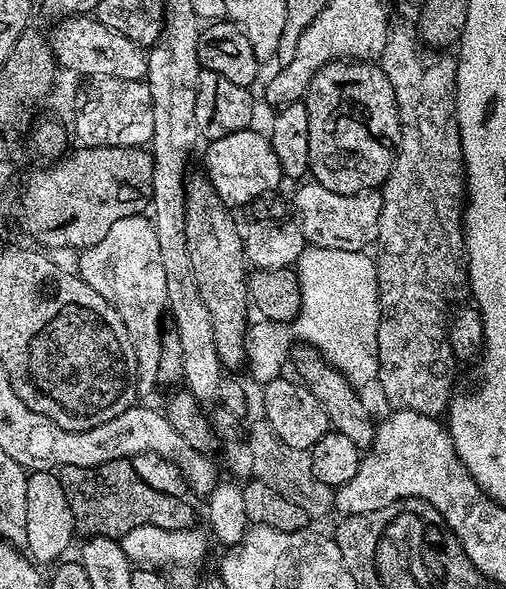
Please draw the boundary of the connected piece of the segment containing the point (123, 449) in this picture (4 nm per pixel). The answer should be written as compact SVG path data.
M127 407L126 413L113 422L104 422L87 432L63 432L61 436L54 436L54 440L50 440L50 448L57 448L54 456L50 456L50 460L54 460L58 465L63 463L65 454L71 448L69 463L72 464L101 464L103 460L120 460L123 458L133 457L136 452L151 452L152 454L160 454L161 456L170 456L173 453L174 444L176 445L176 437L172 426L168 422L165 411L154 408L134 408Z

